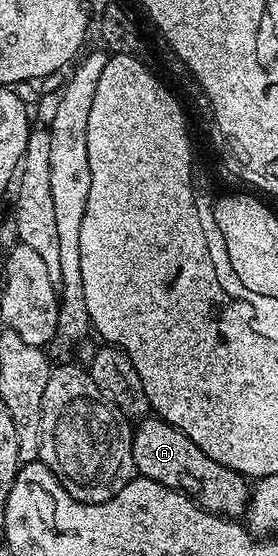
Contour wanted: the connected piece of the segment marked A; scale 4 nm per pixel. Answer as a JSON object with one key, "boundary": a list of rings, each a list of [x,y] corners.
{"boundary":[[[147,415],[137,422],[132,439],[132,459],[135,470],[141,476],[152,479],[156,483],[164,483],[164,487],[179,489],[186,496],[191,497],[200,508],[210,513],[238,519],[247,512],[252,492],[251,482],[241,473],[224,467],[224,463],[216,463],[216,459],[208,459],[208,455],[204,455],[204,451],[200,451],[200,447],[196,447],[196,443],[188,439],[188,435],[184,435],[175,425],[169,425],[157,415]]]}

